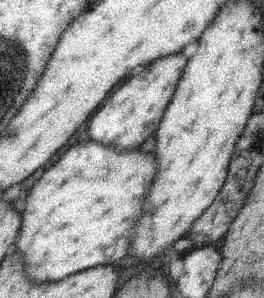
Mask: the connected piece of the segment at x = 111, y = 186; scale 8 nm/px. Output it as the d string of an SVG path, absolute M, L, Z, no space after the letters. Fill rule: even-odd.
M92 140L68 148L60 160L56 160L30 188L24 210L20 212L22 226L20 238L16 236L16 252L20 250L24 270L32 282L54 282L92 266L120 263L120 258L128 254L128 241L136 219L142 215L142 204L146 200L146 190L155 172L154 152L141 152L140 146L128 152L116 150L104 144L94 144Z

